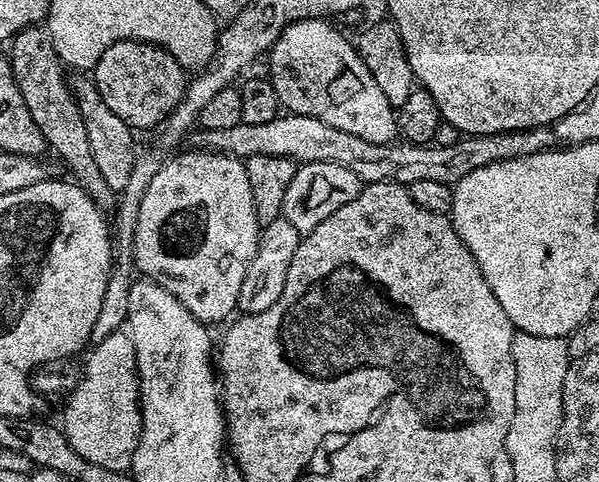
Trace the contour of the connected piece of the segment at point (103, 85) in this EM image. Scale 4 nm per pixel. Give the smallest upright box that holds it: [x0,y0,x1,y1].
[92,42,187,132]

